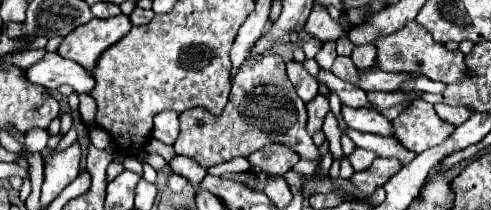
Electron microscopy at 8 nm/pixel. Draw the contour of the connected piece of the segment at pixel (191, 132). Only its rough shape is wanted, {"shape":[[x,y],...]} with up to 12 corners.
{"shape":[[276,54],[246,60],[222,116],[180,114],[176,154],[204,168],[268,144],[322,164]]}

